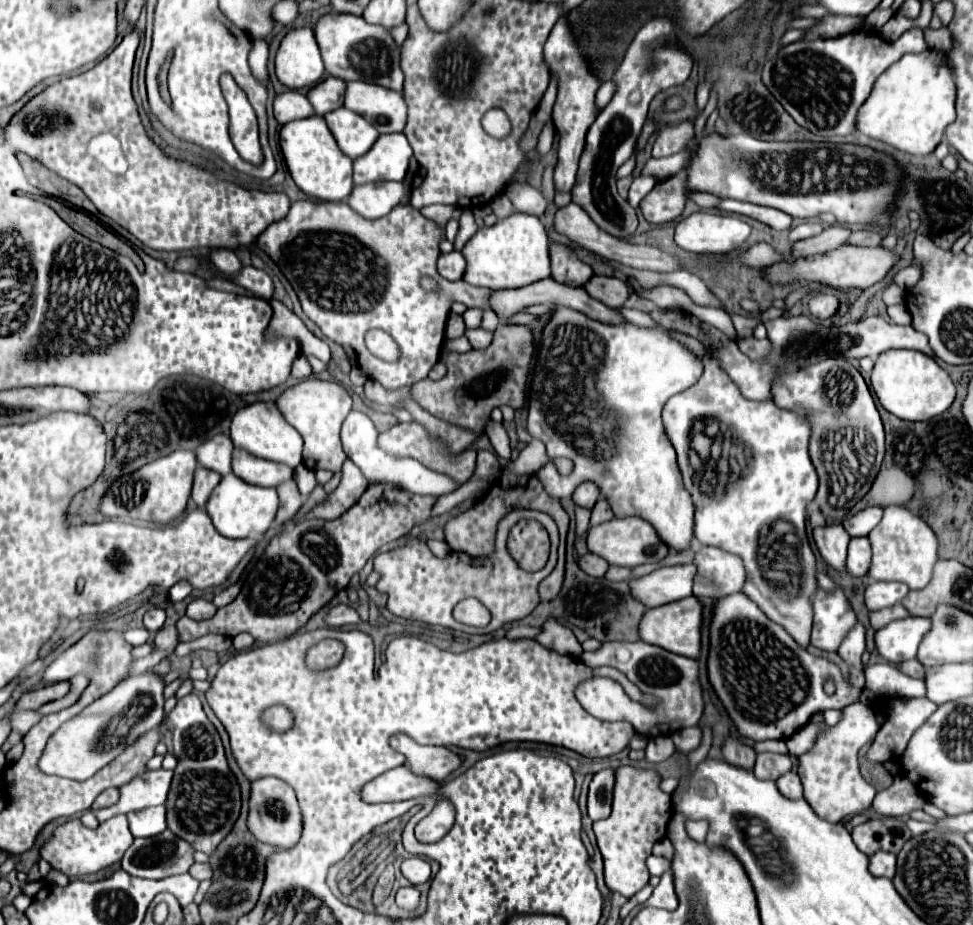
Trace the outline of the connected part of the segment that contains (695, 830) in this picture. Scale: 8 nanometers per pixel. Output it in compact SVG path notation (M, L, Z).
M689 820L689 822L685 822L685 830L687 830L687 834L693 840L703 842L705 840L705 834L707 834L707 824L705 822L693 822L693 820Z

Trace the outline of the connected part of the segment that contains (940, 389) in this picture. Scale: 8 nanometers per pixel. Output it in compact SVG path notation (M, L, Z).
M889 350L883 352L871 372L873 390L881 406L901 420L921 422L945 412L955 400L955 384L949 374L935 362L935 358L917 350Z

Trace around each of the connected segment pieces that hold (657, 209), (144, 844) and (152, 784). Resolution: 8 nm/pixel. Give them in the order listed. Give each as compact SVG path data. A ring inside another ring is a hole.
M681 172L661 180L655 188L641 200L641 212L651 224L665 224L681 216L687 200L687 190L681 188Z
M165 830L165 832L151 836L151 838L135 838L135 842L131 844L131 848L125 852L125 856L121 860L121 868L127 874L137 876L137 878L161 880L161 878L167 878L167 876L189 872L189 868L195 862L193 854L195 854L195 848L187 840L175 836L171 830Z
M147 770L143 776L137 776L129 784L121 786L121 798L117 804L103 808L103 810L91 810L99 822L105 822L107 818L115 814L129 814L135 810L143 810L149 806L165 806L167 794L171 788L171 770Z

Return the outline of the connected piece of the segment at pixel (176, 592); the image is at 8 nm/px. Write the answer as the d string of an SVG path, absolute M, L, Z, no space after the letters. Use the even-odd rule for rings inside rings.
M185 580L185 582L177 582L175 586L171 586L171 590L169 590L169 600L171 602L179 602L179 600L185 600L189 594L191 594L191 590L193 590L193 586Z

